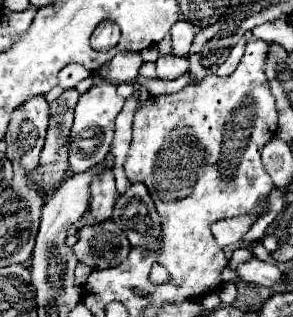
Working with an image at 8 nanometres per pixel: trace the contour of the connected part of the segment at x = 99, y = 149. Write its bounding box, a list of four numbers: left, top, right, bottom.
[69,77,125,173]

